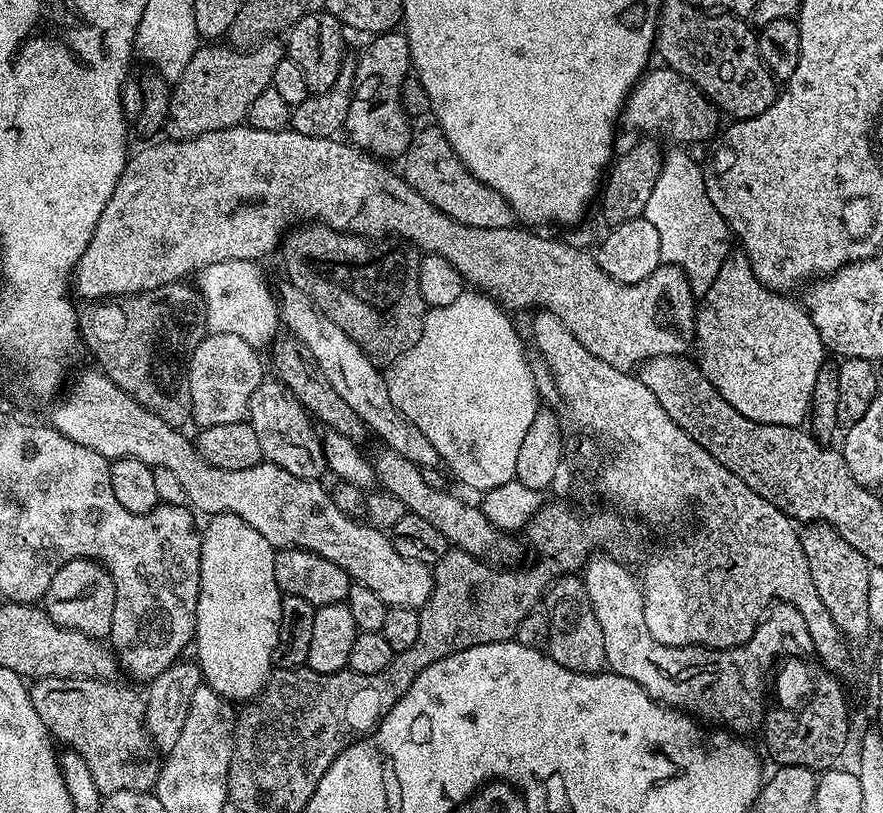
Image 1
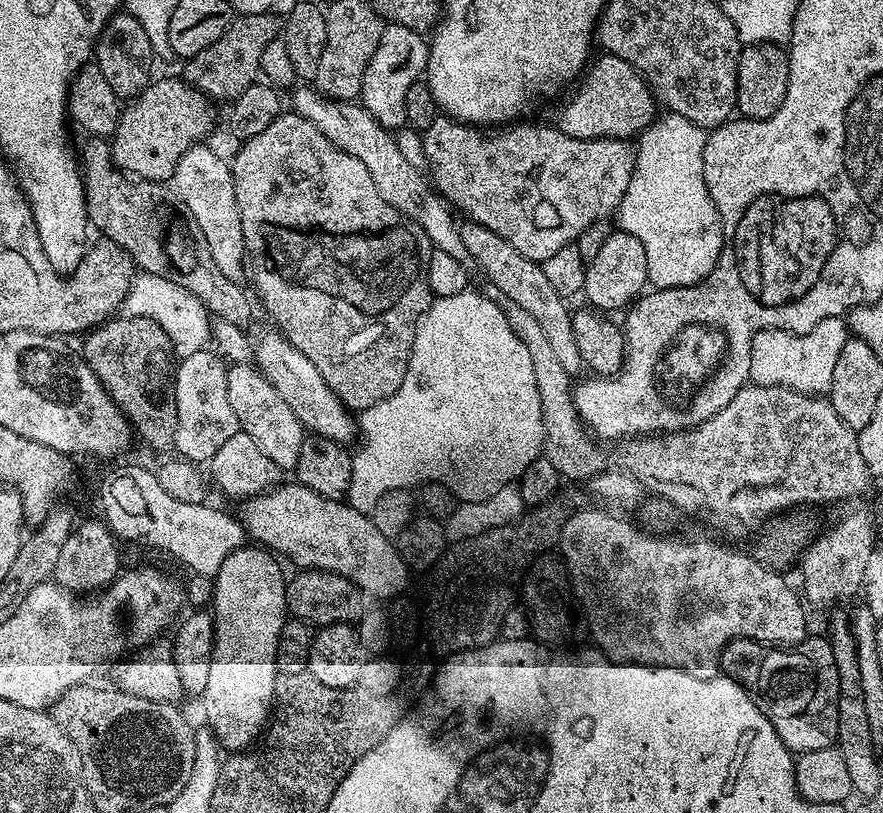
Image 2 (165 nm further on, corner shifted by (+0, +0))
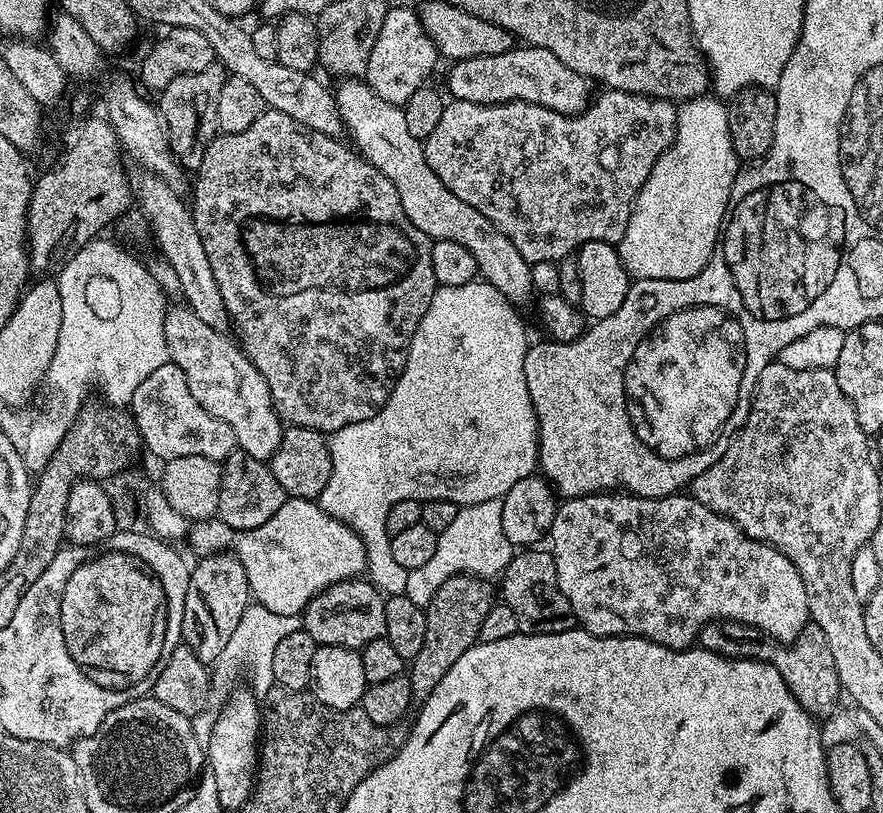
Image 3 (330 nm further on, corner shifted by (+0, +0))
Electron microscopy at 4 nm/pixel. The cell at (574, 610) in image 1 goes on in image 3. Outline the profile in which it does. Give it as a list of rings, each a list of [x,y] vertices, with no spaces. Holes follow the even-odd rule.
[[[536,546],[529,547],[527,550],[520,550],[513,555],[512,561],[504,567],[502,575],[499,577],[498,592],[502,595],[502,603],[510,606],[514,610],[515,617],[517,618],[518,633],[533,636],[534,634],[558,634],[565,632],[571,628],[577,627],[576,615],[570,606],[570,602],[566,598],[566,594],[562,594],[562,590],[558,586],[558,574],[554,566],[554,558],[551,551],[544,550]]]

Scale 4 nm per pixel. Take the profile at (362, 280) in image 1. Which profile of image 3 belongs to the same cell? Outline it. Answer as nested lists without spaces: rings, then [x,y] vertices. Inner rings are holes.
[[[265,110],[246,130],[238,134],[226,132],[209,142],[204,150],[202,166],[195,173],[196,197],[190,200],[194,226],[198,226],[198,238],[202,238],[210,270],[214,270],[214,282],[218,282],[231,323],[234,328],[236,324],[240,331],[238,343],[252,365],[262,374],[270,390],[274,410],[285,425],[313,428],[325,434],[370,418],[388,401],[392,387],[406,366],[408,347],[418,330],[418,322],[422,322],[430,306],[430,298],[434,298],[438,287],[434,266],[430,262],[433,240],[422,234],[422,230],[418,230],[410,218],[406,218],[406,210],[402,210],[394,182],[390,182],[386,174],[382,174],[369,160],[342,141],[306,127],[302,122],[290,118],[290,114]]]

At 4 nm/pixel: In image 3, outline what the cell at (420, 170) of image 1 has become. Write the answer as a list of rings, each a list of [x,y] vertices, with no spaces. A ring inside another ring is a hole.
[[[604,90],[600,97],[593,99],[588,107],[582,112],[568,115],[562,112],[555,112],[549,108],[543,108],[537,104],[527,104],[521,100],[512,100],[508,104],[475,104],[474,102],[462,102],[461,100],[449,99],[445,103],[442,110],[442,118],[438,122],[434,134],[430,134],[430,138],[422,141],[424,153],[426,154],[426,162],[430,162],[430,170],[434,170],[434,174],[438,174],[438,178],[442,178],[442,186],[446,186],[446,190],[450,190],[454,194],[458,194],[458,198],[462,198],[462,202],[466,202],[470,206],[474,206],[474,210],[478,210],[478,214],[482,214],[486,218],[490,218],[490,222],[502,234],[506,234],[506,238],[510,238],[510,242],[514,242],[518,254],[522,254],[522,258],[526,258],[528,263],[533,265],[540,262],[559,262],[564,256],[571,256],[579,249],[580,245],[597,240],[598,242],[606,242],[607,244],[619,245],[620,240],[626,234],[626,226],[630,222],[630,214],[632,213],[632,204],[636,201],[636,196],[642,190],[642,186],[646,182],[646,178],[650,178],[650,170],[654,170],[654,162],[658,162],[658,158],[672,144],[672,139],[676,136],[676,109],[677,105],[671,100],[663,100],[661,96],[643,96],[638,92],[617,92],[615,90]]]

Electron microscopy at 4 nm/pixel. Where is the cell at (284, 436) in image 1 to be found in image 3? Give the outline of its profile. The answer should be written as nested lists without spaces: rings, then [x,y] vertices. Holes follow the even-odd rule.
[[[169,307],[168,317],[164,320],[171,363],[186,374],[190,392],[198,398],[200,405],[234,430],[239,451],[250,454],[250,458],[271,461],[274,450],[278,450],[278,442],[282,442],[285,425],[274,410],[262,374],[235,339],[227,340],[221,329],[206,326],[192,307],[183,307]]]

